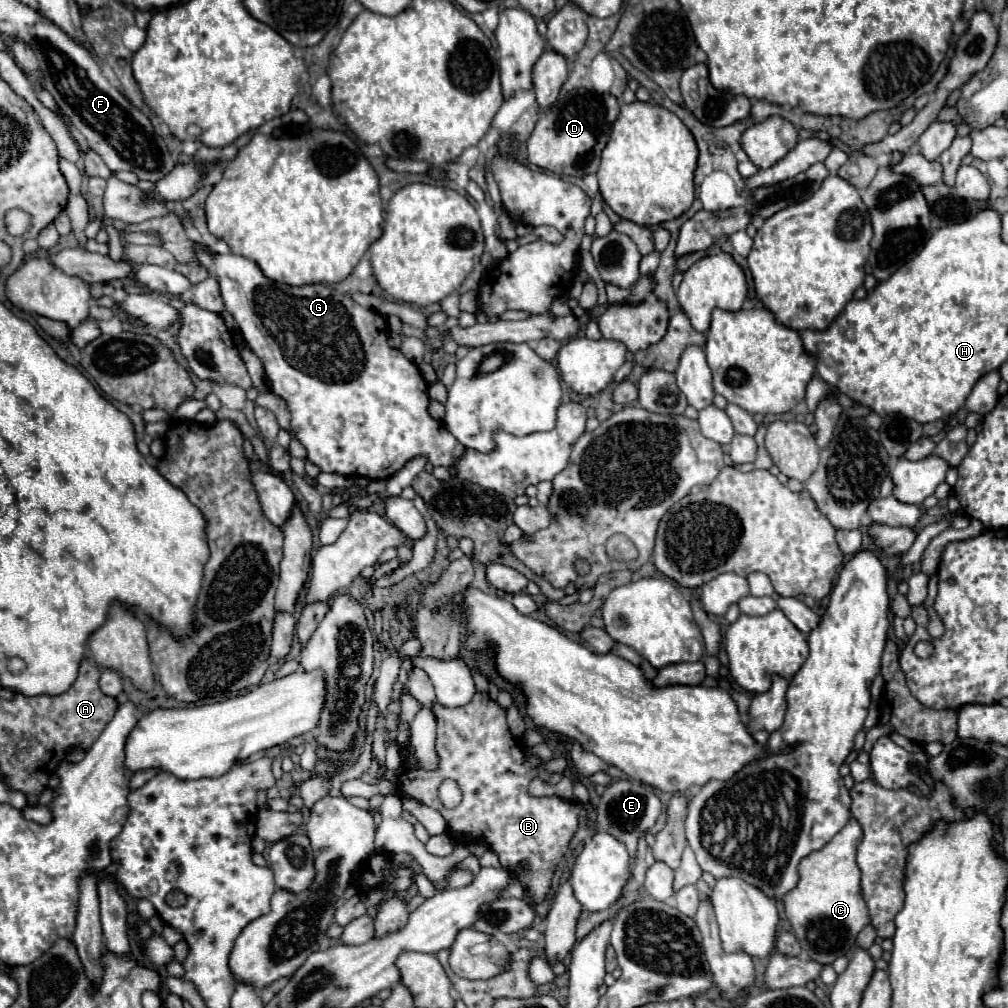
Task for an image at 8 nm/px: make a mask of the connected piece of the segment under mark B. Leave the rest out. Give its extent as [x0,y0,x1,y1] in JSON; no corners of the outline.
[398,693,580,903]

